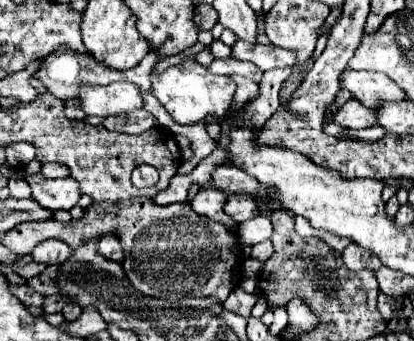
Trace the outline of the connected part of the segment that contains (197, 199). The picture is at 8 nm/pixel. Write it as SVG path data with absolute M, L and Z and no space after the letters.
M201 187L199 193L197 193L193 199L189 199L189 205L193 207L195 213L205 215L205 217L209 217L209 219L215 219L215 221L223 223L229 231L237 233L237 225L235 225L231 219L227 219L225 211L223 211L225 199L227 199L225 193L213 189L213 187Z

